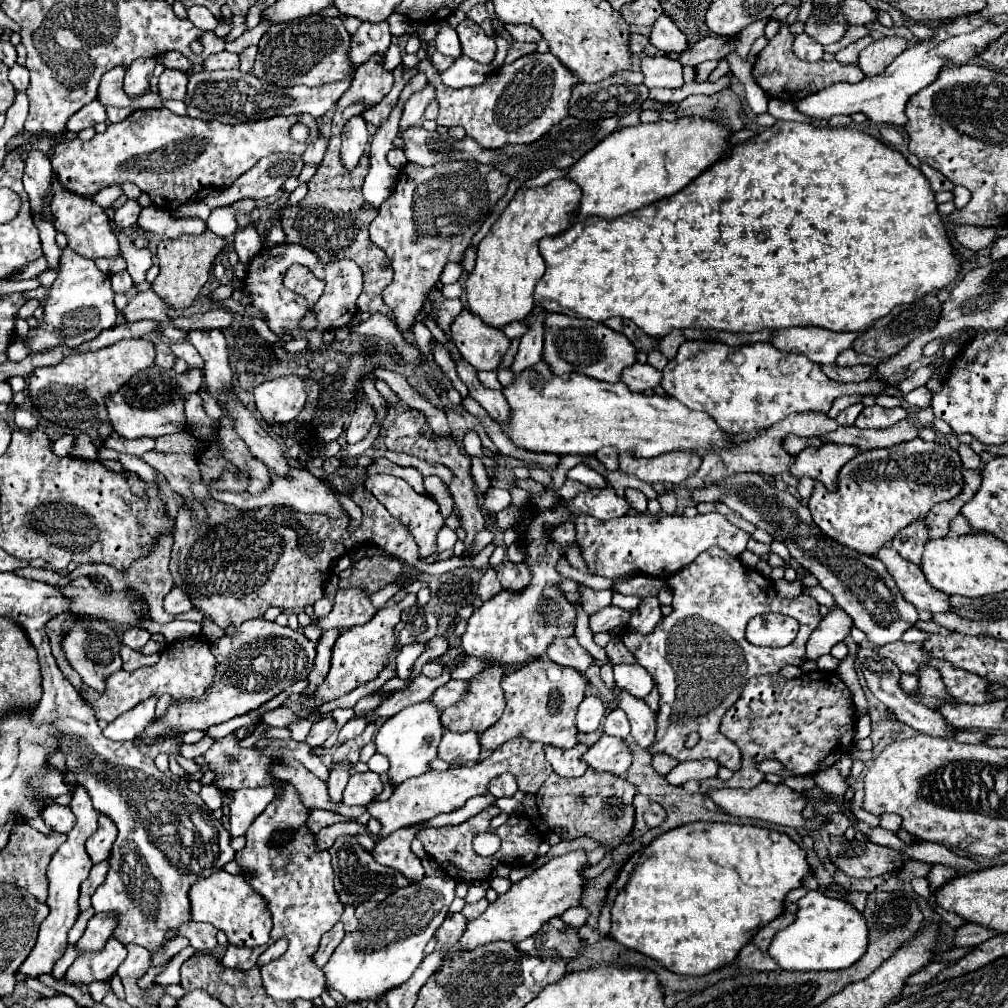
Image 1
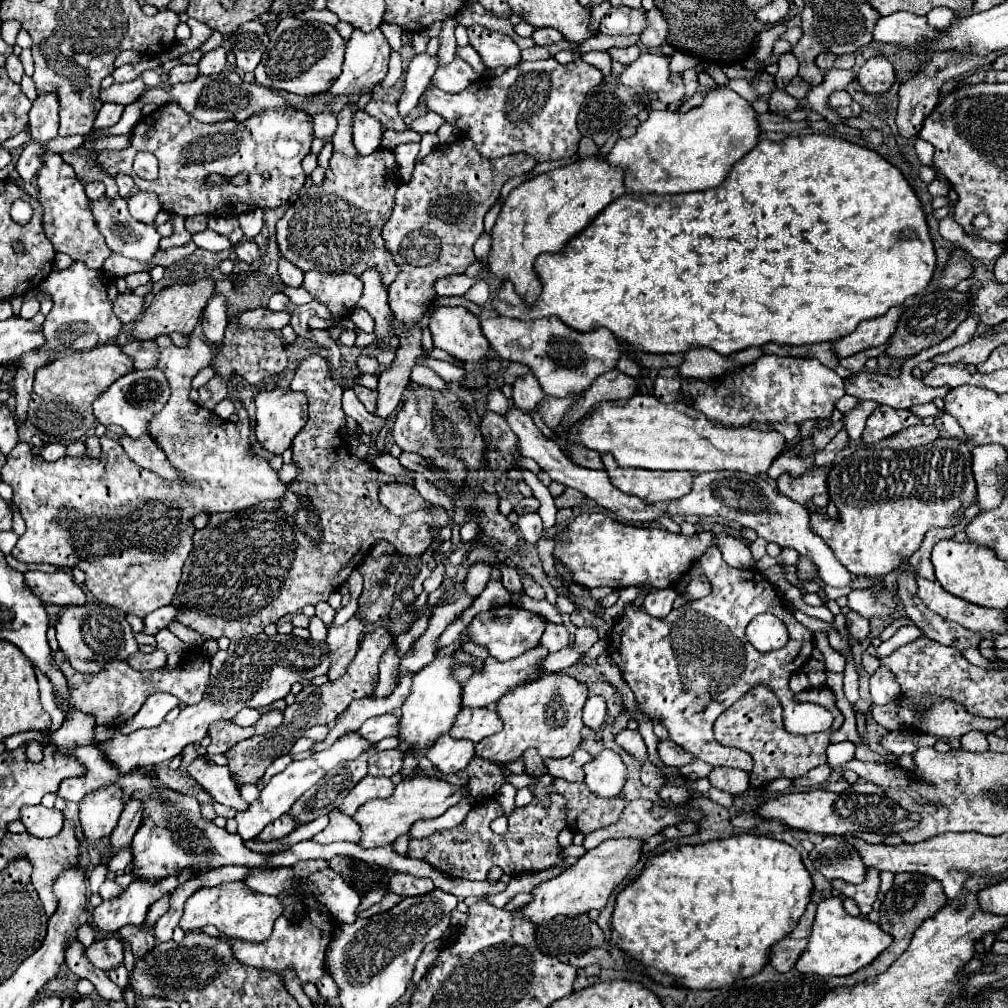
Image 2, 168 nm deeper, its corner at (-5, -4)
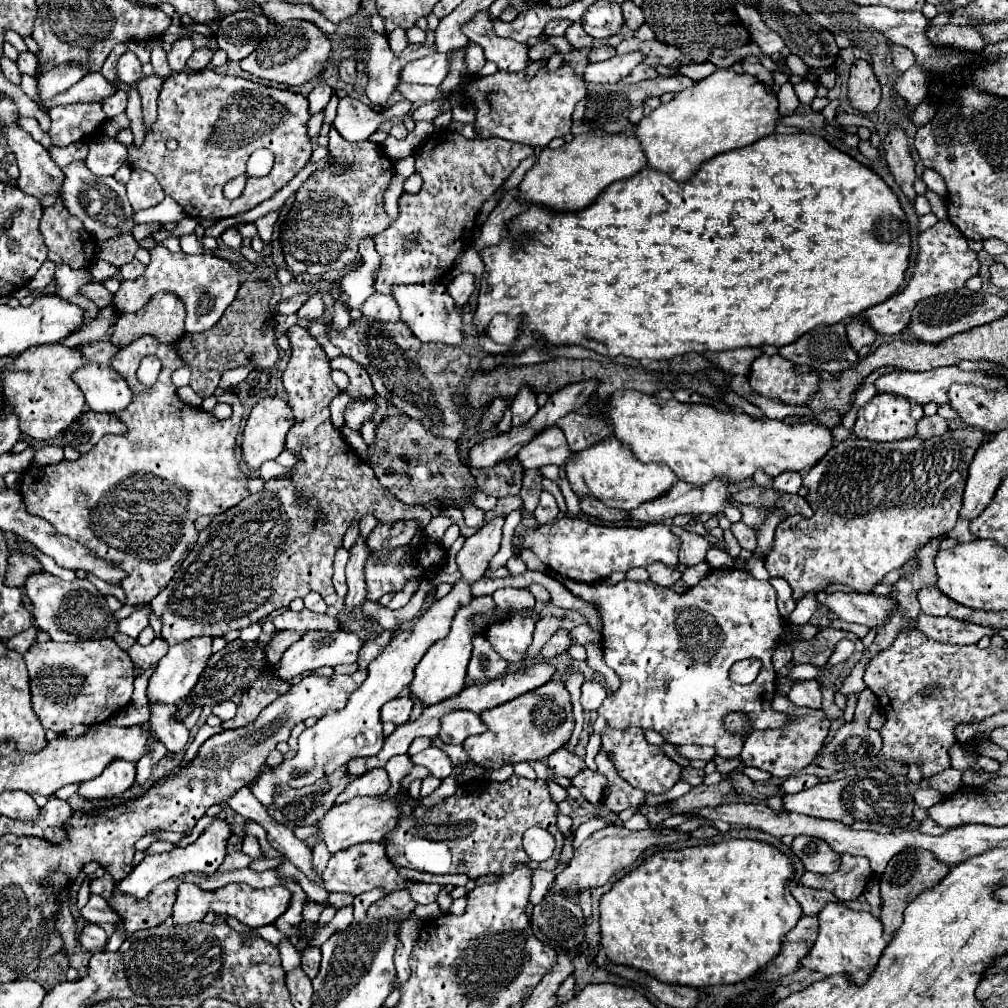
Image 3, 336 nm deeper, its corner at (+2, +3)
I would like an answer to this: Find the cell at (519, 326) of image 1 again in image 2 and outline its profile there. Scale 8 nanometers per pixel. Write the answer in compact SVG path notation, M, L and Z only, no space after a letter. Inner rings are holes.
M497 316L481 320L481 330L499 358L527 364L539 380L543 392L555 398L581 394L599 374L615 368L615 362L621 356L619 344L609 330L593 330L581 334L559 322L559 318L555 316L533 322Z

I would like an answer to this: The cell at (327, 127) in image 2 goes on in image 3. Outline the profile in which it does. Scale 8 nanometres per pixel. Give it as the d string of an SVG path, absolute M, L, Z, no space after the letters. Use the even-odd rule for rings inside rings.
M324 81L322 83L318 83L312 91L310 91L310 95L308 95L308 109L310 109L310 115L316 115L316 113L320 113L320 111L324 111L324 107L326 107L326 103L330 101L330 97L332 97L332 87L330 85L326 85Z

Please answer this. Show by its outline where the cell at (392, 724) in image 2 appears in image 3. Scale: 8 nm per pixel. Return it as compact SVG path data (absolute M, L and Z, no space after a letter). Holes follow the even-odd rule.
M398 697L398 699L392 699L388 701L382 709L380 709L380 721L386 723L386 721L392 721L396 727L406 723L408 721L408 715L412 711L412 699L408 697Z

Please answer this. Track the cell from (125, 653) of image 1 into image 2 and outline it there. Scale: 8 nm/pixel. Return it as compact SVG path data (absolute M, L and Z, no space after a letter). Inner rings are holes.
M155 650L151 654L143 654L143 652L135 652L131 654L131 658L127 658L127 662L135 668L135 670L157 670L163 668L167 662L167 652L165 650Z

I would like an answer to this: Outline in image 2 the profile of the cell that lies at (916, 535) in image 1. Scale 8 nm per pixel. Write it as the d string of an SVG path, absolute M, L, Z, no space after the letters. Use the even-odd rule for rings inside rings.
M909 562L903 564L903 574L897 578L897 584L899 584L899 596L905 604L907 616L933 642L941 642L941 644L957 648L957 650L977 648L983 642L983 636L979 632L971 632L957 622L937 616L917 598L917 584L913 580Z

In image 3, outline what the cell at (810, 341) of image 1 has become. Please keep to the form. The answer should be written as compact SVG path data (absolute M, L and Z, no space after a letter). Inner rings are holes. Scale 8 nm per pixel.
M948 219L938 221L934 227L926 229L924 233L920 233L918 237L918 245L920 245L920 253L918 253L918 263L914 267L914 277L908 281L908 285L894 297L886 299L884 303L868 309L862 319L866 325L870 325L876 333L880 335L894 335L900 333L910 319L912 307L926 297L938 295L938 293L948 293L948 291L958 291L964 287L964 281L972 275L978 273L978 257L976 253L968 247L964 235L960 235L960 231L948 223Z

